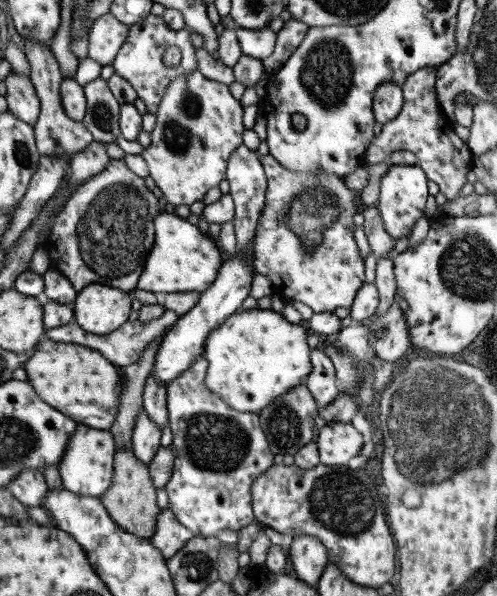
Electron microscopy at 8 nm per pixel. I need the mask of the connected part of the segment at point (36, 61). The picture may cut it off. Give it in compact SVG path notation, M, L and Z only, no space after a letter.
M26 37L23 38L23 45L23 53L30 69L28 77L31 80L36 96L39 98L39 113L37 121L32 126L38 155L39 157L68 156L73 158L74 154L89 146L90 142L93 141L92 136L81 122L70 120L64 114L59 97L59 84L62 82L63 77L50 48Z

